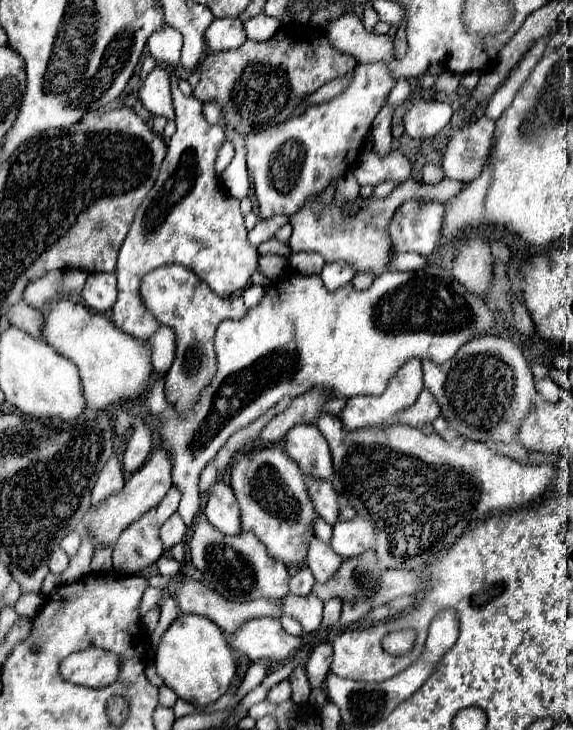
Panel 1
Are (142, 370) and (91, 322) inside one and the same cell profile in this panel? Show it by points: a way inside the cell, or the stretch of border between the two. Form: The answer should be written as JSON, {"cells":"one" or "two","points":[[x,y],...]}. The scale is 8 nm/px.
{"cells":"one","points":[[109,354]]}

